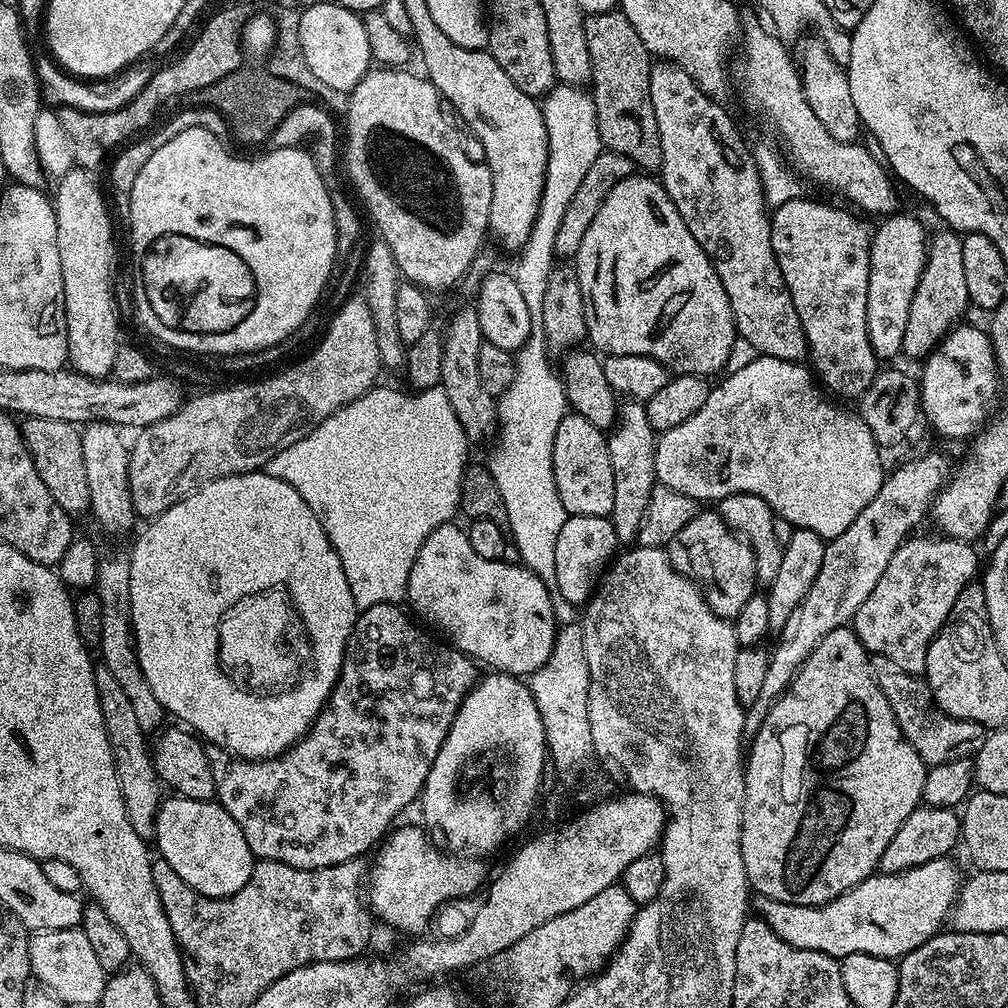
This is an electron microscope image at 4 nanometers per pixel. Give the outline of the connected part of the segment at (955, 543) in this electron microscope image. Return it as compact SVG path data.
M916 536L904 541L900 548L892 557L886 566L886 570L882 574L882 578L878 578L878 586L874 586L874 590L870 590L870 598L866 598L866 602L862 602L862 606L858 610L858 614L851 622L851 629L855 632L856 637L862 642L862 646L872 656L881 656L882 658L890 658L890 662L895 662L897 666L902 666L902 670L906 670L911 676L920 676L926 666L926 654L930 650L930 642L940 632L944 631L944 624L948 617L952 614L954 602L958 602L958 594L962 594L962 590L968 584L973 583L978 576L978 568L976 572L976 552L971 543L967 540L953 540L951 538L939 538L940 540L931 540L928 536Z

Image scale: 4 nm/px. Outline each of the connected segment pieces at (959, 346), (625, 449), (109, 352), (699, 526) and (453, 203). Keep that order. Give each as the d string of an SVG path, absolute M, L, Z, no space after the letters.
M969 322L961 323L952 329L941 340L940 345L932 351L923 361L924 373L919 373L920 386L920 411L923 419L928 419L928 424L940 436L948 440L971 441L972 437L988 423L998 404L998 397L1002 392L1000 371L996 365L996 355L987 331L983 327L975 328Z
M624 402L619 405L615 425L607 433L607 437L610 462L614 466L614 510L610 519L617 541L628 546L639 537L640 529L644 527L644 519L648 517L648 507L652 501L652 491L658 483L654 470L658 436L652 431L644 404Z
M84 166L71 168L59 177L54 195L56 225L58 226L58 258L62 262L64 279L64 305L68 327L68 359L71 367L83 376L104 378L114 366L114 358L122 347L120 316L116 313L116 292L112 289L112 271L116 268L116 240L112 237L112 216L108 204L100 193L100 184Z
M697 511L696 516L690 518L690 522L686 522L686 526L682 526L682 530L678 530L678 534L674 534L672 541L666 546L666 551L674 570L678 570L684 576L691 578L703 589L710 610L714 610L714 614L718 614L723 620L735 621L736 615L742 610L742 606L746 606L746 602L750 602L750 598L757 595L758 581L756 567L754 566L754 554L747 542L741 540L728 527L728 523L720 517L719 511Z
M373 67L347 93L348 145L343 145L342 160L348 163L348 176L364 203L363 211L372 215L379 239L390 246L401 277L429 293L440 292L455 284L457 287L481 255L484 235L490 232L492 175L487 164L471 160L460 145L451 122L444 117L445 105L432 81L408 71L412 70Z

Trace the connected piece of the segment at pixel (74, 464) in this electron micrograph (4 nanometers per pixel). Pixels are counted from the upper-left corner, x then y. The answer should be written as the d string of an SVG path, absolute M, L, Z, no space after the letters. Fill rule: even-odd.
M27 417L23 421L24 445L32 455L34 466L46 482L46 490L54 494L54 502L73 518L90 508L90 486L86 486L86 462L82 458L81 429L70 422L54 422L54 418Z

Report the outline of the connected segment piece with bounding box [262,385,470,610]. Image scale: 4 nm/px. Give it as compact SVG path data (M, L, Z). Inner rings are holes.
M436 385L410 394L380 387L373 386L354 402L342 406L294 446L278 450L262 469L294 486L302 494L302 502L314 510L342 562L342 570L346 570L350 594L354 594L360 610L379 604L399 605L407 597L410 570L422 544L459 511L463 474L470 460L469 438L443 387Z

